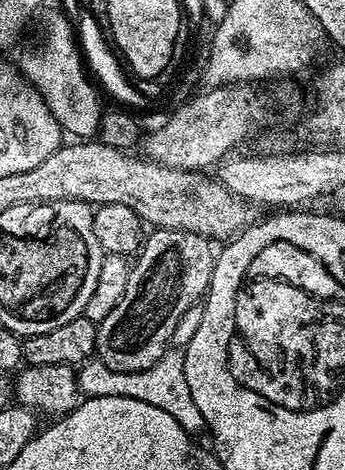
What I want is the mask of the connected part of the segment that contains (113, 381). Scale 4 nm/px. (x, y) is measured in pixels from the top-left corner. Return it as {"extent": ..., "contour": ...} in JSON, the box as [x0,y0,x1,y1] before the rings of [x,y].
{"extent":[78,350,205,437],"contour":[[[166,350],[162,353],[162,357],[158,357],[158,361],[154,361],[154,365],[150,365],[150,369],[142,369],[141,371],[115,371],[106,366],[99,357],[93,357],[79,368],[78,378],[81,396],[90,399],[94,397],[130,397],[134,401],[146,401],[146,405],[154,405],[158,409],[170,413],[170,417],[174,417],[174,421],[178,421],[180,428],[193,437],[199,436],[199,431],[205,430],[202,412],[198,410],[198,404],[194,402],[194,397],[190,393],[190,385],[186,382],[183,350]]]}

